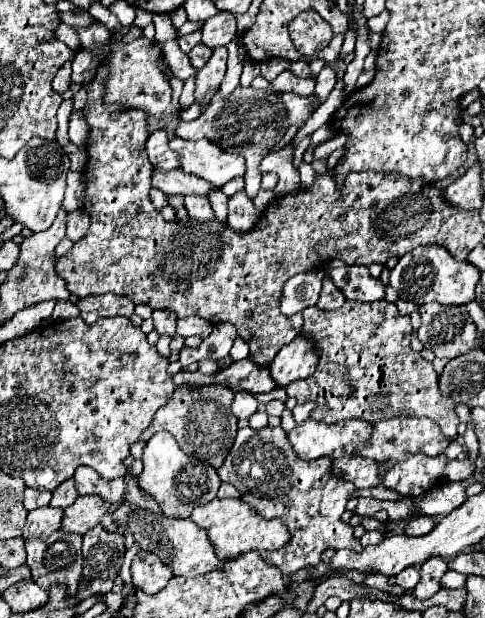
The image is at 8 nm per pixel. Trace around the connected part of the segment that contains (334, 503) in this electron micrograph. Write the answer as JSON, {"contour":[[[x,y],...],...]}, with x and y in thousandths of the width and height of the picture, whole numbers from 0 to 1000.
{"contour":[[[518,691],[493,694],[468,743],[447,765],[456,778],[476,782],[497,798],[497,807],[509,811],[530,833],[542,840],[575,840],[592,850],[600,866],[596,879],[571,892],[534,895],[542,908],[579,921],[592,950],[600,947],[600,930],[616,921],[649,917],[670,888],[748,888],[740,872],[728,866],[728,853],[703,840],[732,788],[715,782],[711,769],[687,762],[682,743],[616,743],[579,691],[546,691],[534,697]]]}

